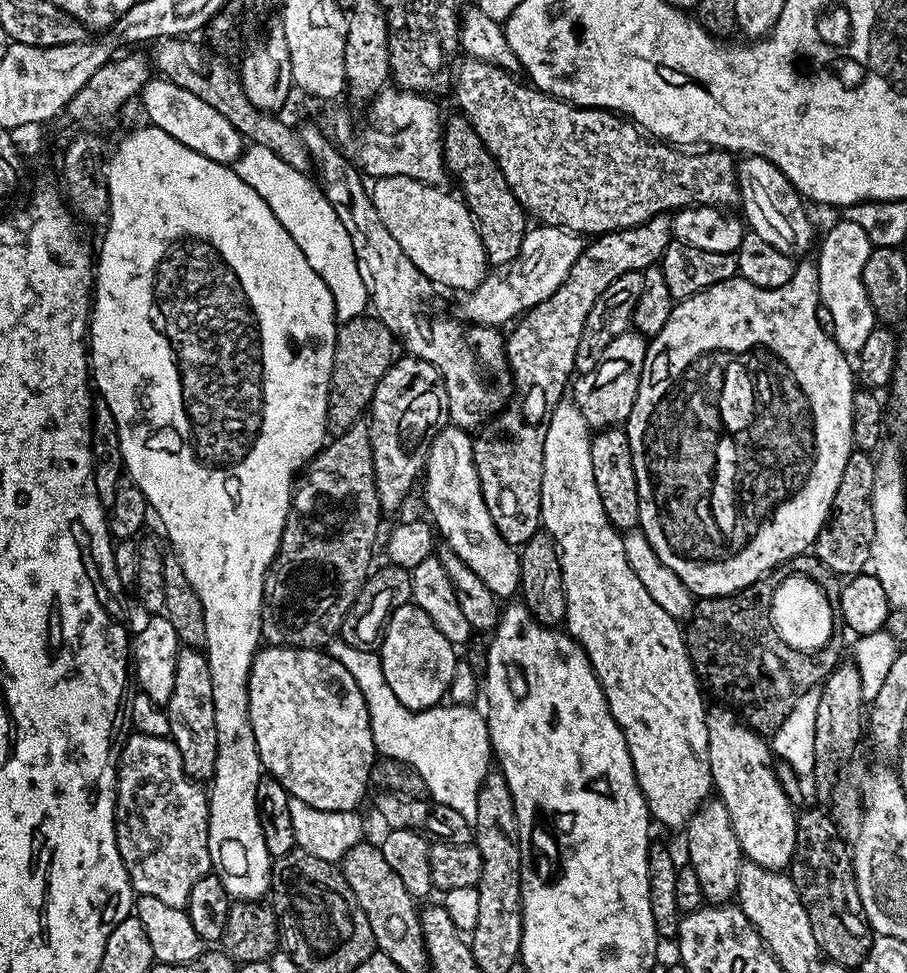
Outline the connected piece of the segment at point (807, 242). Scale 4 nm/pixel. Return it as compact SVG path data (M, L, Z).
M744 156L737 163L736 173L740 187L739 207L744 208L742 216L747 227L756 232L762 240L774 246L775 250L780 250L782 254L793 258L803 257L807 253L804 251L812 244L812 220L808 217L807 210L804 209L805 201L796 191L796 187L786 178L786 174L782 174L782 170L778 170L775 164L764 156Z

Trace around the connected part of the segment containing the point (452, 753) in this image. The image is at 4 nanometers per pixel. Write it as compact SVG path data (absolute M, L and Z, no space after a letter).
M339 638L330 641L326 651L329 656L342 662L342 666L350 670L350 678L358 682L358 690L362 690L362 698L370 714L377 753L390 760L400 760L418 770L418 774L422 774L422 782L426 782L431 799L458 810L462 818L475 821L478 790L485 773L489 771L492 756L485 713L475 712L475 707L467 704L451 702L441 702L435 708L411 712L398 702L398 698L394 698L394 690L386 686L386 678L382 674L380 658L376 652L355 648Z

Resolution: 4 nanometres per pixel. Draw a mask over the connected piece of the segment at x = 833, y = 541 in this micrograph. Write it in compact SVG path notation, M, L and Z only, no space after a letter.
M854 450L850 458L846 458L846 470L842 470L842 482L838 482L828 521L816 536L814 554L831 572L844 578L863 573L870 564L870 548L875 530L872 509L875 468L876 460L867 452Z

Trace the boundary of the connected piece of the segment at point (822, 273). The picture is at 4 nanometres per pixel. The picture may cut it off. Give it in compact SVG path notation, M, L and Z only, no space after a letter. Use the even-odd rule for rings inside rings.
M840 218L825 234L824 241L820 244L820 260L815 261L820 303L825 304L834 317L834 332L831 337L846 354L858 354L870 330L878 327L876 312L870 306L870 298L862 282L862 266L866 266L866 258L870 258L873 247L862 226L850 222L847 218Z

